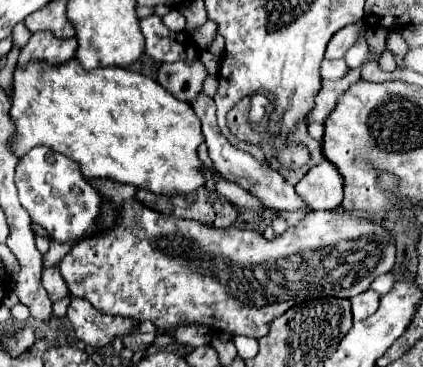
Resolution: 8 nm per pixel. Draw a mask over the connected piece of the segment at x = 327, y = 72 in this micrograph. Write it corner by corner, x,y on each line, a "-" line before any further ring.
323,60
321,62
321,76
323,80
339,80
343,78
347,72
347,64
345,60

